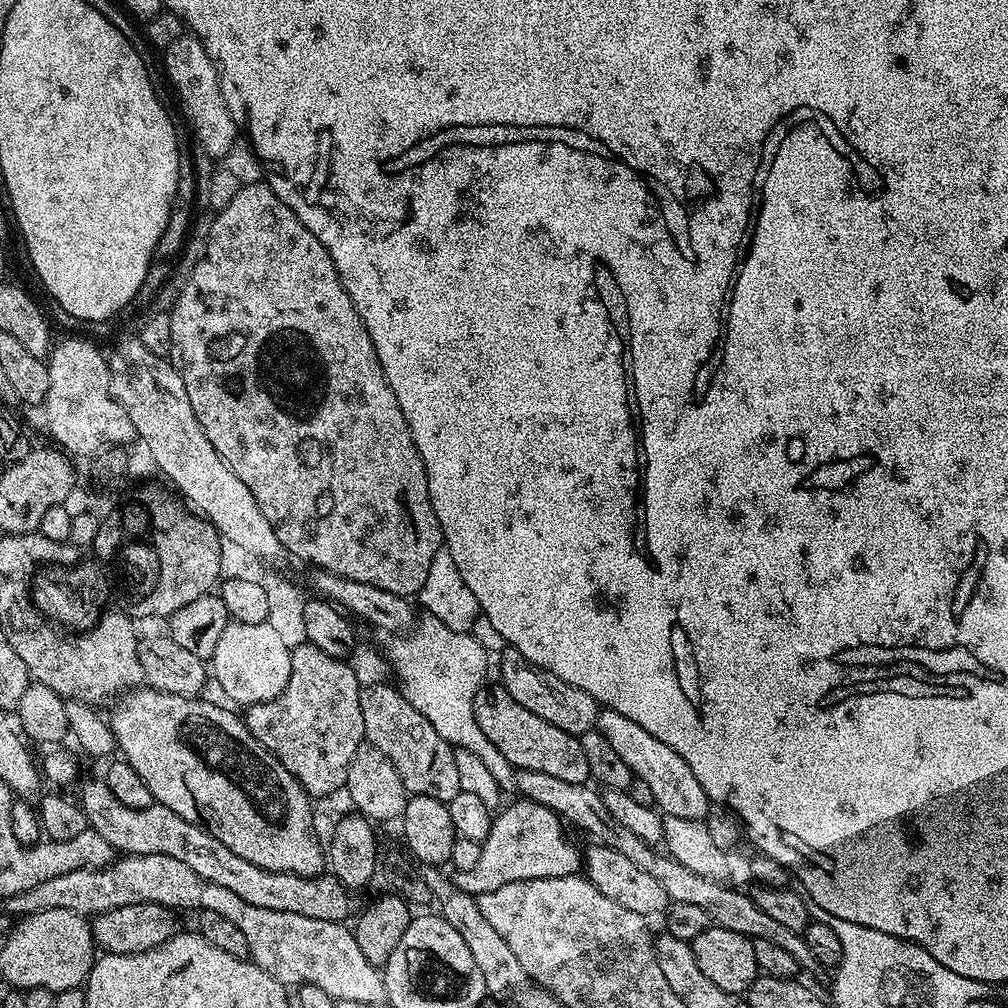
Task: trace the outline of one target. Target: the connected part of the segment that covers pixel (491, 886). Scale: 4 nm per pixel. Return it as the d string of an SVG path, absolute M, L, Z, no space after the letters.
M525 798L517 801L517 804L510 805L508 809L505 807L493 819L490 834L482 842L482 855L478 857L477 864L471 870L455 873L456 887L471 896L490 894L490 890L498 890L498 886L506 886L510 882L534 878L562 878L577 875L581 871L581 845L568 840L564 833L564 820L538 802Z

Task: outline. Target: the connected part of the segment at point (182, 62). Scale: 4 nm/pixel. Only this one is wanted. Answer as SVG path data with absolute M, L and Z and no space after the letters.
M185 34L178 38L178 42L163 49L162 56L164 72L180 99L180 108L184 111L201 150L216 160L230 155L236 144L236 120L228 109L228 100L224 97L225 89L221 85L216 62L210 54L206 54L204 43L197 36Z

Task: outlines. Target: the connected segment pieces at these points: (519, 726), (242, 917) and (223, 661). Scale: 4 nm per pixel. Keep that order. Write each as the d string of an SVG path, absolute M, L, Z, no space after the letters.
M485 686L478 690L474 698L474 718L478 718L478 726L482 726L482 734L502 750L506 762L510 762L513 768L526 771L542 771L543 774L550 774L551 777L562 778L565 782L576 784L588 784L590 777L586 766L586 754L580 745L580 737L566 734L566 730L558 730L558 726L550 726L546 718L538 718L538 714L530 714L526 706L518 706L514 698L510 698L508 691L503 686Z
M180 862L180 910L190 908L200 908L201 913L213 911L222 914L222 918L230 918L230 922L234 922L234 926L238 926L238 930L242 930L243 936L246 937L252 963L266 970L266 974L270 974L285 986L313 984L318 986L318 990L326 990L326 994L330 994L335 1001L366 1002L369 1006L380 1003L383 1005L388 999L383 971L366 962L356 941L356 933L347 923L306 918L306 914L290 914L286 910L262 910L262 906L250 906L250 902L242 902L242 898L226 890L226 886L213 888L206 878L194 874L194 870L186 866L186 862Z
M229 622L226 630L222 630L218 650L214 650L210 661L210 672L214 680L220 683L221 690L233 700L233 705L261 704L278 698L278 694L284 692L292 669L292 648L274 624Z

